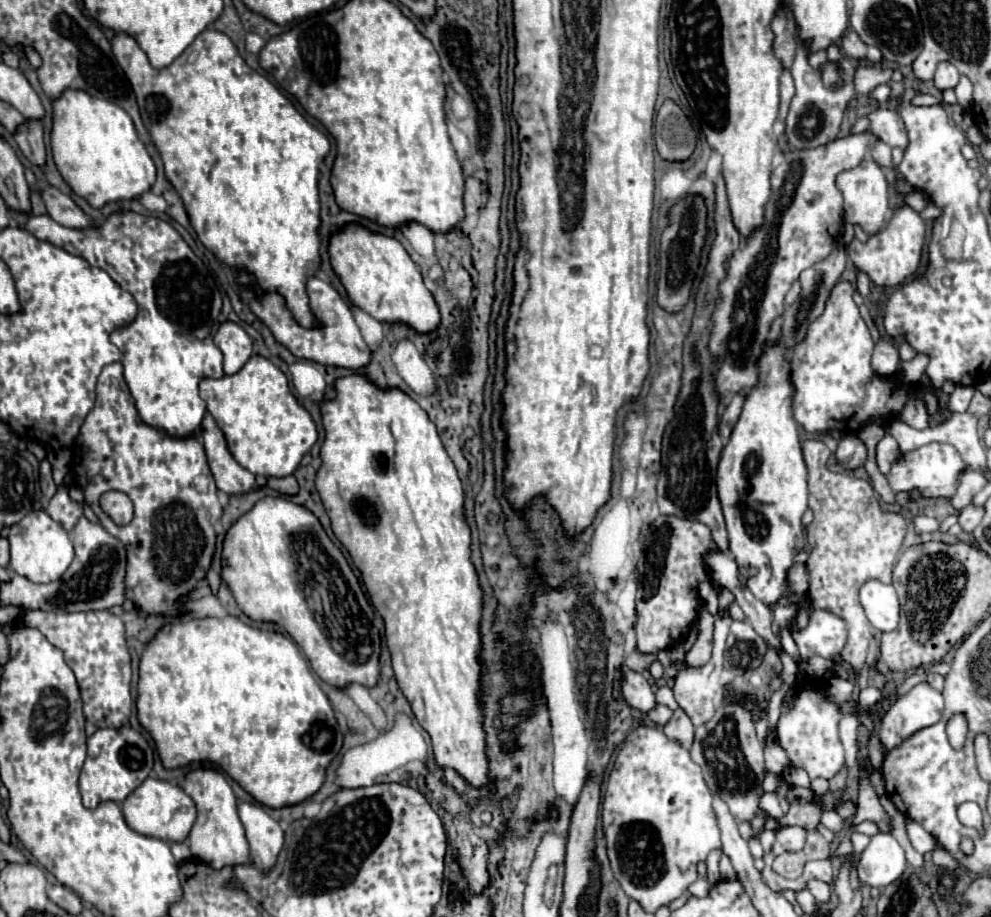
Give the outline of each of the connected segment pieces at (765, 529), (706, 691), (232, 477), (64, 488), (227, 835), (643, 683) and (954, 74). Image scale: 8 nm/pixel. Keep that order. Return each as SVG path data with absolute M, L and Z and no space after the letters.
M779 341L763 347L763 357L759 357L759 385L755 385L755 389L751 389L745 397L741 417L733 427L729 443L723 447L717 467L717 493L729 531L729 551L739 567L757 569L757 573L747 579L747 587L765 605L771 605L779 597L787 595L787 569L793 565L793 555L805 545L801 517L807 511L807 467L803 465L805 461L799 443L799 429L793 419L795 387L789 381L785 355L787 349L783 349Z
M725 609L725 615L721 619L715 619L715 635L713 635L713 657L711 661L705 665L705 667L699 667L699 669L683 669L677 673L675 677L675 685L673 685L673 695L675 695L675 701L679 703L679 707L691 717L691 723L697 727L697 725L703 725L707 723L713 713L715 713L715 699L719 697L719 693L723 691L723 683L721 683L721 671L723 671L723 651L725 651L725 639L727 639L727 633L729 633L729 627L731 627L733 619L729 615L729 609Z
M205 413L203 421L201 421L201 437L205 443L207 463L213 473L213 479L217 483L217 489L225 491L227 495L251 491L255 485L255 475L249 473L247 469L243 469L233 459L233 455L227 449L225 435L213 421L211 413Z
M65 483L61 487L57 487L57 493L49 501L45 511L51 519L59 521L67 531L71 531L75 527L77 519L83 515L83 507L69 497L69 485L65 485Z
M199 767L199 769L189 771L183 777L181 787L197 805L197 821L187 837L191 855L203 863L209 863L215 869L221 869L223 865L247 863L249 845L247 845L239 815L237 815L237 799L235 799L231 785L223 777L223 773L211 767Z
M635 671L625 673L623 693L625 693L625 701L637 711L647 713L647 711L655 709L655 705L657 705L655 693L651 691L649 681L641 673L635 673Z
M941 61L941 63L937 65L935 79L933 79L935 87L943 91L943 89L947 89L947 87L955 87L957 81L959 81L959 71L955 69L955 65L951 65L949 61Z

